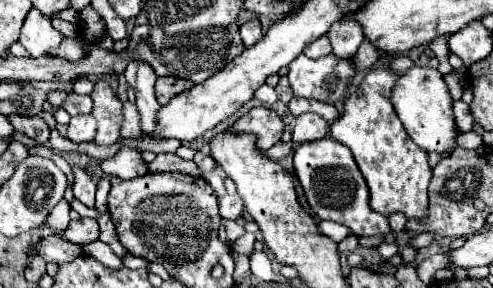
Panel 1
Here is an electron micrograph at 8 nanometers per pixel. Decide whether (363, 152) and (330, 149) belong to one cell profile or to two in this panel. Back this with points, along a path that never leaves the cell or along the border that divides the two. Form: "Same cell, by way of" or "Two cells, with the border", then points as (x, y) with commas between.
Two cells, with the border (331, 137), (347, 146), (354, 155), (354, 160), (362, 176), (366, 179), (366, 184), (369, 188), (370, 208), (374, 212), (387, 217)

